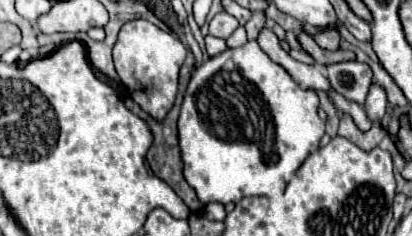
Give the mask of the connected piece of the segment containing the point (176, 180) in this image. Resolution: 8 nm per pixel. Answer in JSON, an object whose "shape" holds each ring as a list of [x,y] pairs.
{"shape":[[[186,69],[182,71],[182,79],[180,79],[180,95],[178,95],[178,101],[176,101],[176,105],[172,107],[172,111],[168,113],[168,117],[164,119],[164,121],[154,121],[148,113],[144,113],[132,99],[126,99],[126,107],[134,113],[134,115],[138,115],[140,119],[144,119],[146,123],[148,123],[148,127],[150,127],[150,131],[152,131],[152,135],[154,135],[154,141],[152,141],[152,147],[148,149],[148,153],[146,153],[146,161],[148,161],[148,165],[150,165],[150,169],[160,177],[160,179],[164,179],[182,199],[184,199],[184,203],[188,205],[188,209],[192,211],[192,213],[202,213],[202,209],[204,209],[204,205],[200,203],[200,199],[198,199],[198,195],[196,195],[196,191],[188,185],[188,181],[184,179],[184,175],[182,175],[182,157],[180,157],[180,147],[178,147],[178,129],[176,129],[176,123],[178,123],[178,111],[180,111],[180,103],[182,103],[182,95],[184,95],[184,87],[186,87],[186,83],[188,83],[188,79],[190,77],[186,77]]]}

